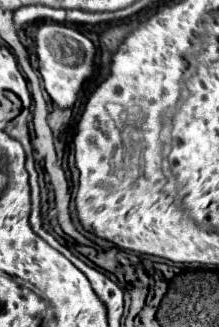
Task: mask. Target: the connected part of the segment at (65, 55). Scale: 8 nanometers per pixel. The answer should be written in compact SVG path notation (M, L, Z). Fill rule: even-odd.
M46 21L38 28L35 43L40 74L44 78L48 96L56 106L70 108L76 102L82 82L92 74L92 60L96 52L94 44L70 25L54 21Z

